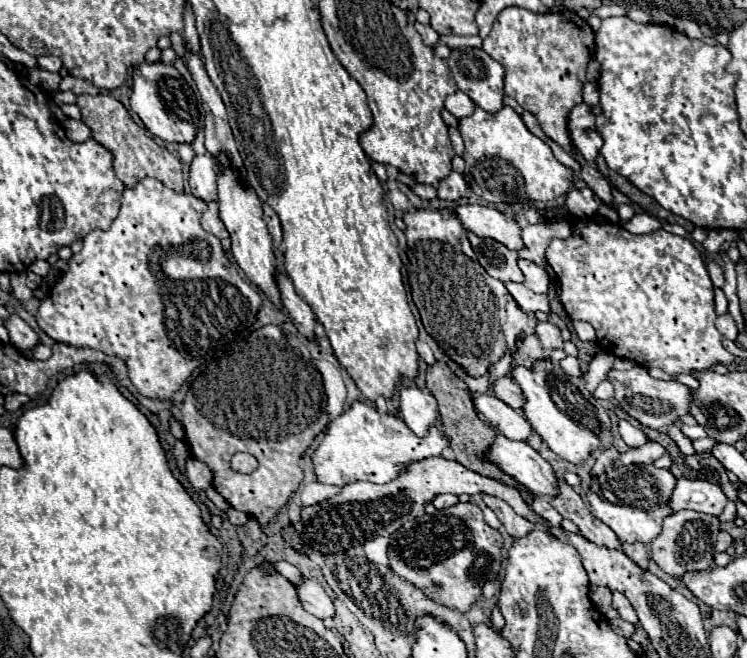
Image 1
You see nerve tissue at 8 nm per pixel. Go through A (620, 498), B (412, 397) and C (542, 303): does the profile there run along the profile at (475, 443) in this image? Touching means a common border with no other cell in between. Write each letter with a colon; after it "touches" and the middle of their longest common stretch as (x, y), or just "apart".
A: apart
B: touches (436, 402)
C: apart

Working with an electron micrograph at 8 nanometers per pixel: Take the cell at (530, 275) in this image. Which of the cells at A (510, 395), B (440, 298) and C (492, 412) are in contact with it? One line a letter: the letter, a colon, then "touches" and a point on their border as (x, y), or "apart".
A: apart
B: apart
C: apart

